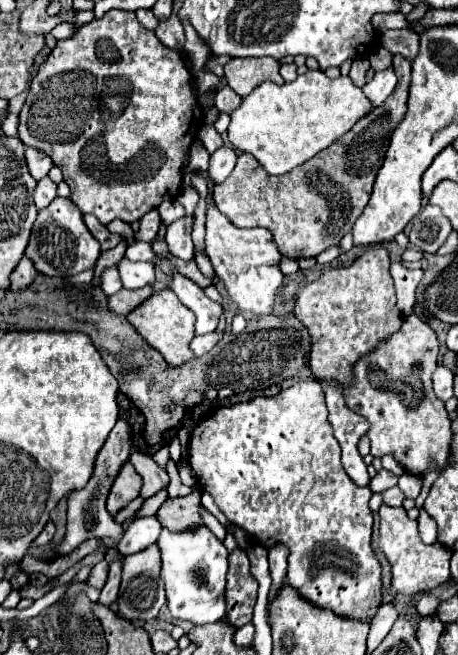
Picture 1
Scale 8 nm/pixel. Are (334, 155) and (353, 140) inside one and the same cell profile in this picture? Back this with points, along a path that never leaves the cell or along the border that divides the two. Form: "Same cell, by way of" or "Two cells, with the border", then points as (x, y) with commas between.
Same cell, by way of (348, 155)

